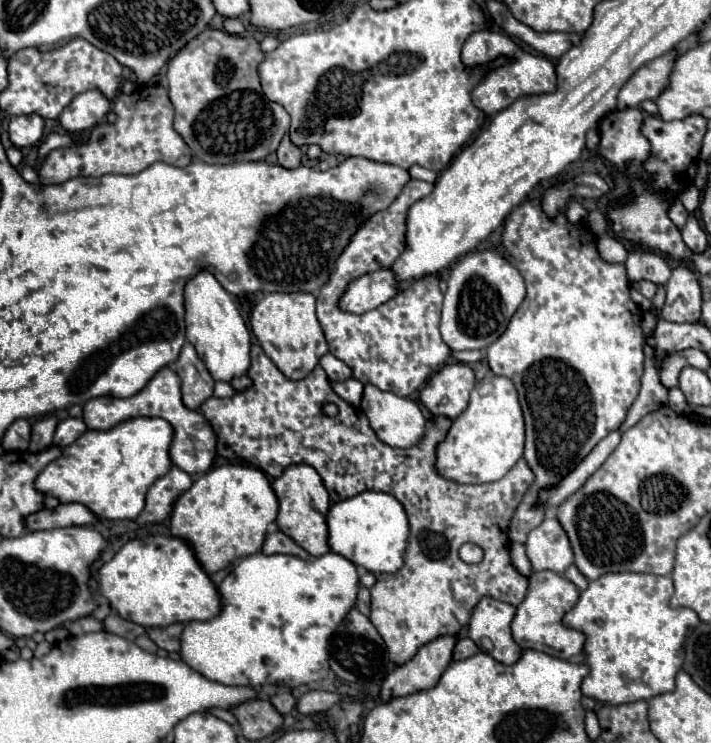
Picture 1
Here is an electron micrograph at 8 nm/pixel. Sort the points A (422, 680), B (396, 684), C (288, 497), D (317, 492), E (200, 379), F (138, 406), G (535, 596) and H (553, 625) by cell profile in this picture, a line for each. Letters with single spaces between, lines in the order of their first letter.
A B
C D
E
F
G H

